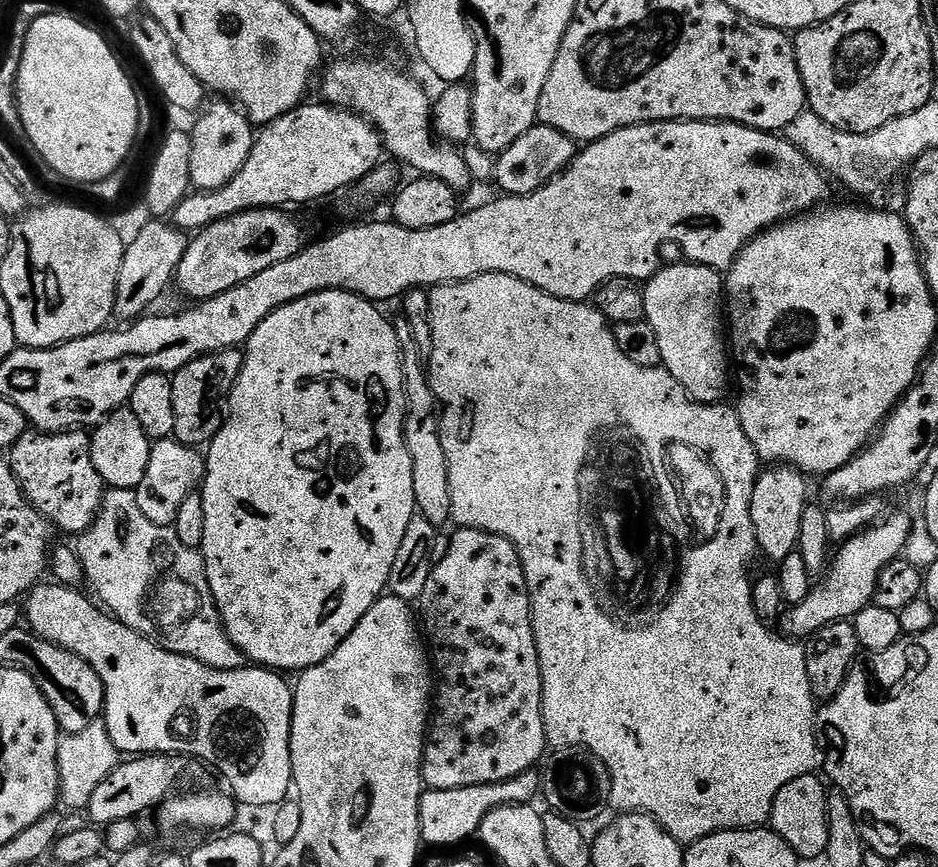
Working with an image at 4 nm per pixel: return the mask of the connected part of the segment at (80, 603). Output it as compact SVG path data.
M37 583L27 593L28 605L22 608L27 627L43 640L82 658L98 674L104 687L102 723L121 754L175 754L180 758L196 755L220 771L228 783L227 791L243 807L272 810L289 799L293 787L290 738L294 688L281 673L259 666L214 670L189 656L167 652L130 630L130 626L106 614L103 607L88 601L83 591L44 583Z

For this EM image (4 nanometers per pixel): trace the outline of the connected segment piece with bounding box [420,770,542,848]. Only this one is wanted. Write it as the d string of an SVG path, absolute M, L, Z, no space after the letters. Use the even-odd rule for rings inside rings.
M539 771L523 772L506 782L494 782L486 786L462 786L462 790L428 790L420 797L420 838L425 845L437 844L444 848L447 844L460 844L477 835L486 818L492 809L510 806L511 804L532 804L541 795L542 785Z

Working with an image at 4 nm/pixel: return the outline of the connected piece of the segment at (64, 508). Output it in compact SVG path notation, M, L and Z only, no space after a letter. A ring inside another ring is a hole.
M28 430L11 447L10 463L25 500L53 529L79 534L96 521L106 485L98 470L94 470L92 438L87 431Z

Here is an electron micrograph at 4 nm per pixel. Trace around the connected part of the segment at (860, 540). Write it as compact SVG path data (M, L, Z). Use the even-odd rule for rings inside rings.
M904 512L887 516L863 532L849 537L839 547L841 550L837 558L835 555L830 576L821 584L819 581L804 601L787 609L783 631L789 637L807 638L830 622L851 621L863 608L873 603L880 573L888 563L903 553L906 538L910 536L914 523L913 517L908 517Z

